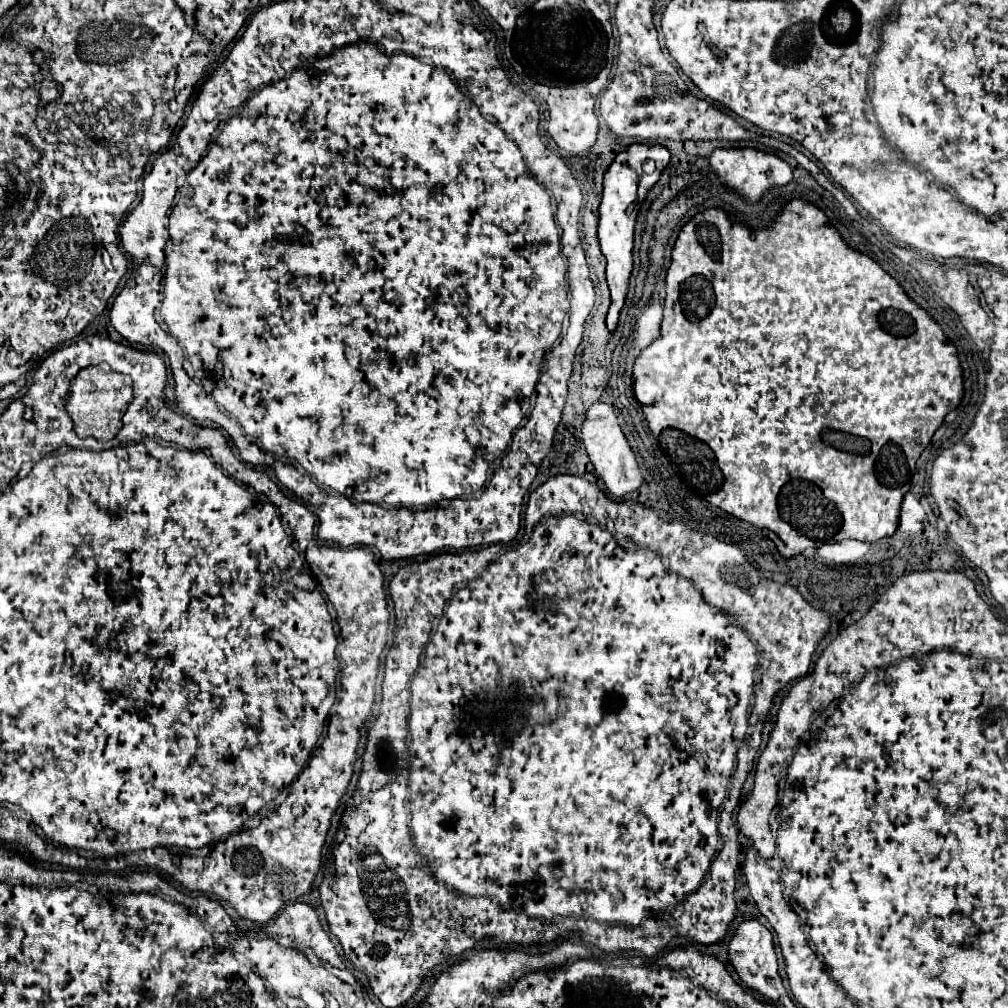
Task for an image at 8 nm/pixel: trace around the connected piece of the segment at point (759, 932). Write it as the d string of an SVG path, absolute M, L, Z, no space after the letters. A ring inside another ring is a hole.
M745 920L737 926L737 930L729 942L729 960L731 960L733 968L737 970L739 978L749 988L757 990L767 1000L773 1000L773 1002L781 1000L781 996L785 994L785 986L779 976L777 956L775 956L775 948L773 948L773 936L763 924L759 924L757 920Z

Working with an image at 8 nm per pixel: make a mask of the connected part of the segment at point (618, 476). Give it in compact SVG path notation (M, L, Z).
M597 402L593 404L589 410L587 410L587 418L583 422L583 444L587 448L587 454L599 474L599 478L605 482L607 490L621 498L625 494L631 494L635 490L639 490L639 486L643 484L643 476L639 472L639 464L637 464L637 456L635 452L631 450L621 426L619 426L619 420L615 416L615 412L611 410L609 404L603 404L603 402Z

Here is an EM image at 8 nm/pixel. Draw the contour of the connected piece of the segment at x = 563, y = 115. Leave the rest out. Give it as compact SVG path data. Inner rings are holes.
M605 72L605 74L601 74L595 80L589 80L585 84L575 84L575 86L567 86L567 88L537 86L539 96L549 106L549 114L551 114L549 134L557 142L557 146L561 150L567 150L571 154L583 156L595 144L597 130L599 130L599 122L597 122L597 116L595 116L595 98L599 96L599 92L605 86L605 82L609 80L609 72Z

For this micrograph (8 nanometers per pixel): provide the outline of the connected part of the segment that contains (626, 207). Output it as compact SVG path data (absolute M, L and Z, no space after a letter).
M633 144L625 152L617 154L609 166L603 180L603 200L599 206L599 242L601 252L607 258L607 282L611 290L611 308L607 314L607 330L613 334L617 330L619 312L625 306L629 276L633 270L633 232L641 204L645 202L649 190L657 184L663 170L669 164L669 150L663 146L643 146Z

